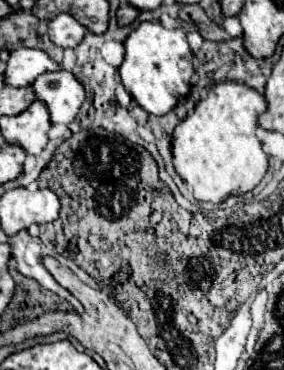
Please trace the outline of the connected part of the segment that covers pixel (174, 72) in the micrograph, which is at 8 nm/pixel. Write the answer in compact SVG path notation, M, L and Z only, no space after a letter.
M140 22L124 42L126 54L118 68L124 88L150 114L162 116L170 112L180 98L190 92L190 78L194 76L194 54L186 42L182 28L168 30L160 22Z

